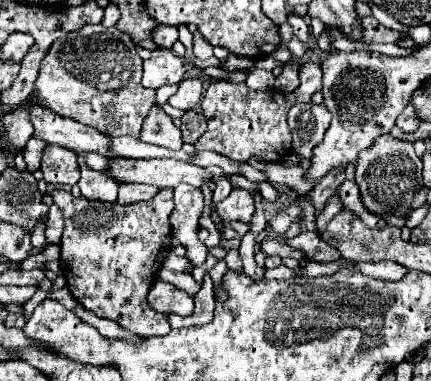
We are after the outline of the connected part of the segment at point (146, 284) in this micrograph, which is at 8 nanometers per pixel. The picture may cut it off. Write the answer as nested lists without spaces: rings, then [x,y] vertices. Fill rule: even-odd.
[[[55,189],[53,201],[65,217],[59,263],[71,295],[85,309],[117,321],[131,333],[141,337],[167,335],[171,331],[167,315],[161,313],[159,317],[149,307],[147,291],[157,281],[157,273],[171,251],[169,217],[173,211],[173,189],[159,189],[153,199],[133,205],[75,199],[65,189]]]

